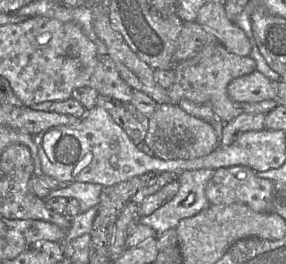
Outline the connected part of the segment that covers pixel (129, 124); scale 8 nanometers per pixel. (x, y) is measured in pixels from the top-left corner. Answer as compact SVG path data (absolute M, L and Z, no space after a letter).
M99 94L96 105L103 107L136 145L144 140L148 131L149 117L139 112L130 102L122 102Z

